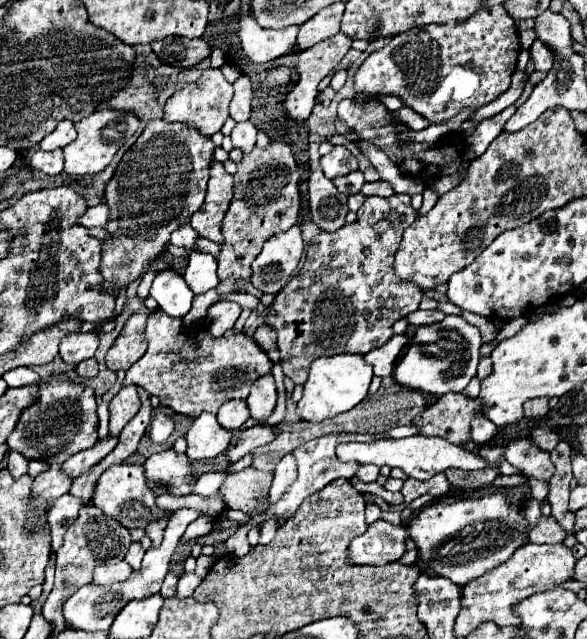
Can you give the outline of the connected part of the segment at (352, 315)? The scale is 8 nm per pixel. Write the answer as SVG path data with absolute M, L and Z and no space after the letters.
M393 194L389 198L369 196L359 208L357 220L353 224L345 224L343 228L331 234L321 232L311 240L303 268L275 296L271 312L265 320L277 330L281 366L285 376L289 376L295 384L305 384L311 360L315 358L347 352L367 354L375 348L381 348L393 336L393 324L419 308L423 290L419 290L417 284L395 276L393 268L395 252L399 250L403 230L413 224L415 218L417 210L411 206L411 196L407 194Z

